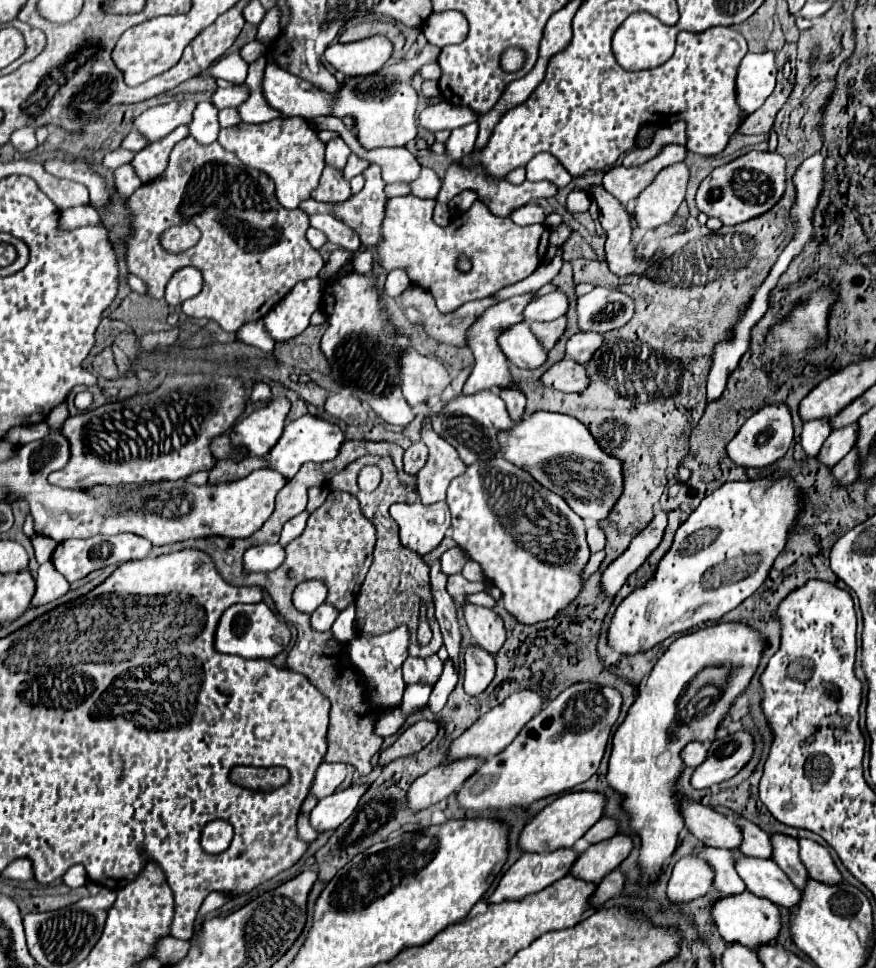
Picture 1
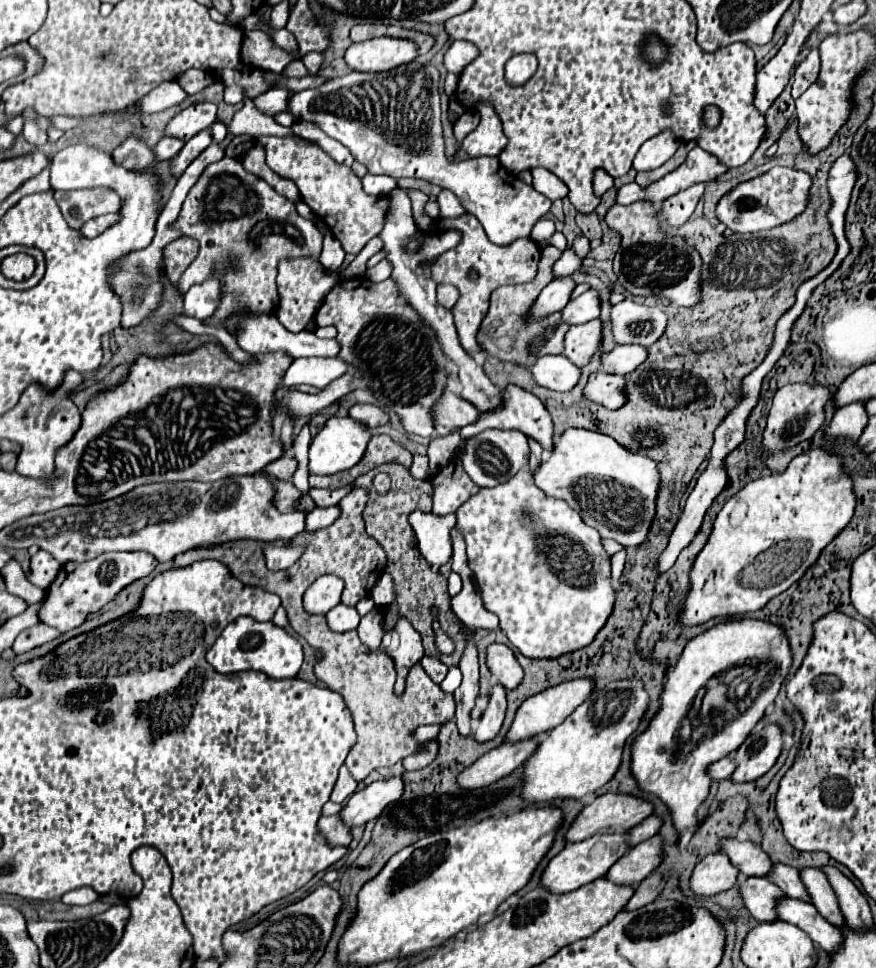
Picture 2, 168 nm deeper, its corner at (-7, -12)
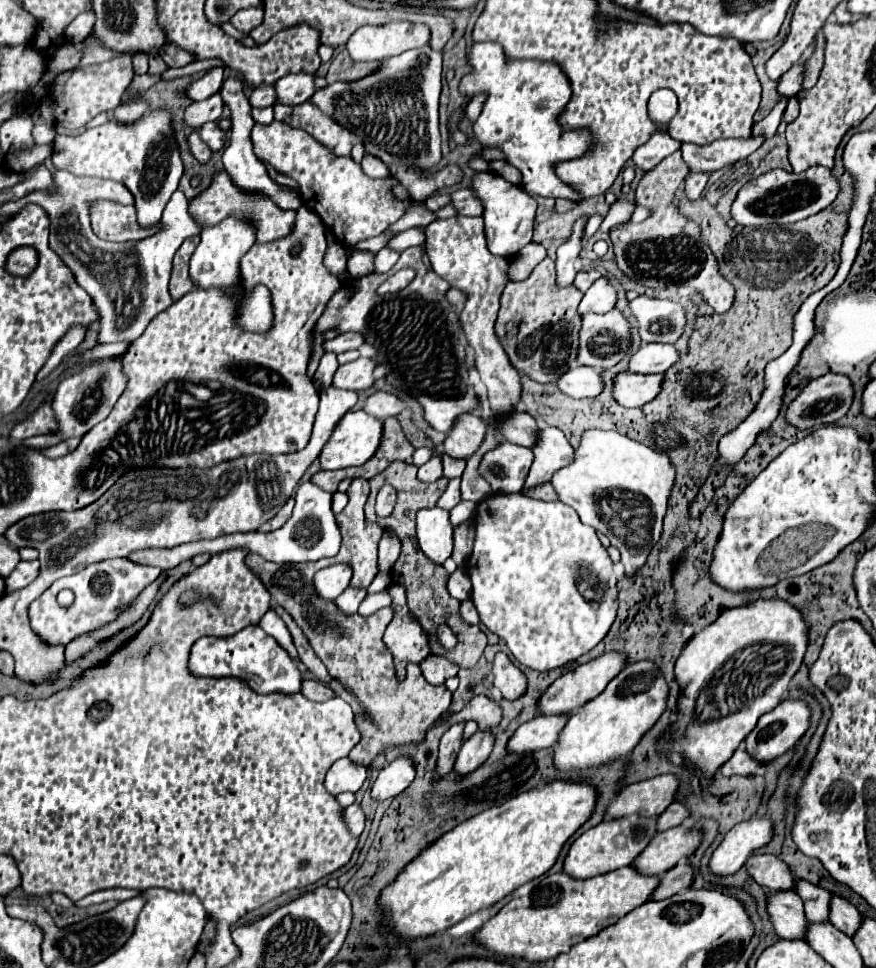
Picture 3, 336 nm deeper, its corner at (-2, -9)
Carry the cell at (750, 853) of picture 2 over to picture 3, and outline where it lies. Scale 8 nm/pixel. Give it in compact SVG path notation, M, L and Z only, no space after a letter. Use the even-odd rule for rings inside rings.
M750 855L746 859L748 875L766 889L792 889L792 873L776 855Z

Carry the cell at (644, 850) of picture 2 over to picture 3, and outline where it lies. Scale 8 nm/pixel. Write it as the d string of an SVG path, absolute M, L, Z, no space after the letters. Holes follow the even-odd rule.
M684 825L656 833L648 847L634 859L632 867L636 867L642 875L660 875L672 869L680 859L686 859L700 845L700 831L690 831Z

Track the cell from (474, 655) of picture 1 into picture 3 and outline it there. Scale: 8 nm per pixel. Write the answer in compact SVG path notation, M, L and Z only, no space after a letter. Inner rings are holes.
M478 729L470 739L464 741L454 769L460 775L466 775L466 773L474 771L480 763L484 763L488 759L488 755L492 751L492 745L494 745L494 733L490 729L484 729L484 731Z

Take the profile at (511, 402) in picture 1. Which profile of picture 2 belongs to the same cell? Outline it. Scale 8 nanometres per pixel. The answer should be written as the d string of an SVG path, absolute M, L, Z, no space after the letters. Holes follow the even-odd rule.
M529 440L529 446L531 446L531 460L529 460L529 470L535 472L541 462L543 462L543 450L539 448L539 444L535 440Z

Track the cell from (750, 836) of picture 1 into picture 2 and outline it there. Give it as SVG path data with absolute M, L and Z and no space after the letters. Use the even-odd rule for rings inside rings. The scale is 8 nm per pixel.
M775 864L767 878L773 884L777 884L789 898L799 898L799 900L811 902L809 892L805 892L805 884L801 884L801 874L795 868L789 868L785 864Z

